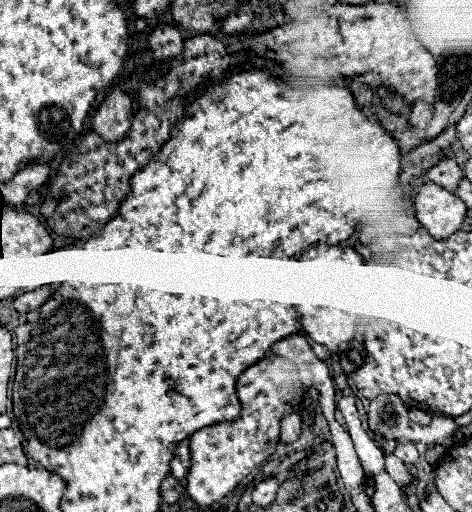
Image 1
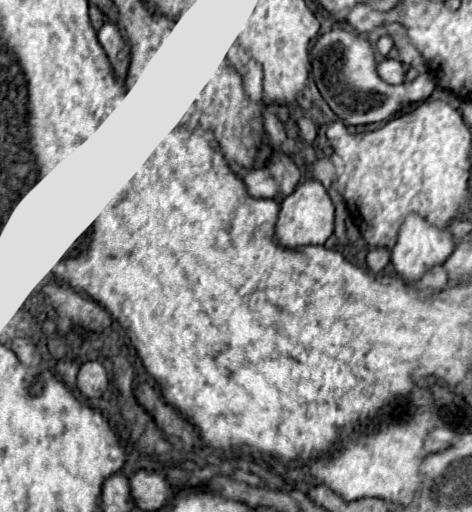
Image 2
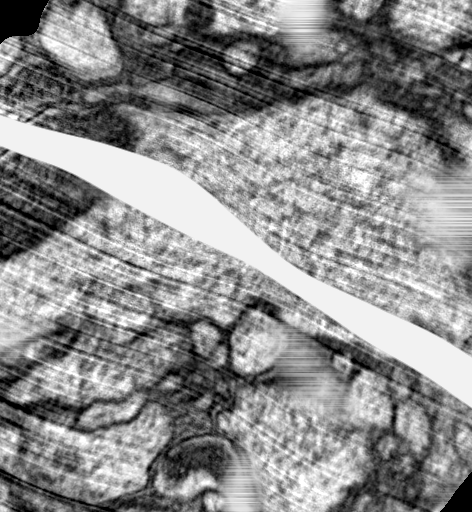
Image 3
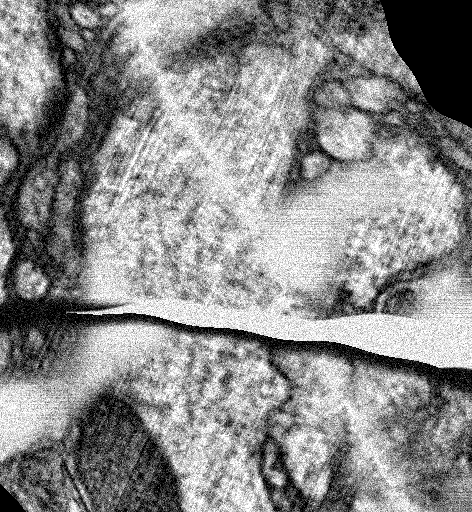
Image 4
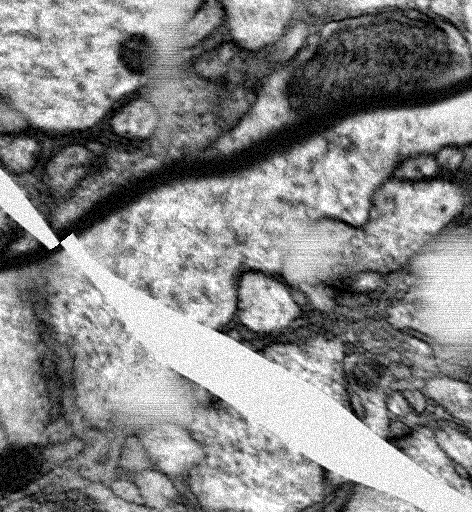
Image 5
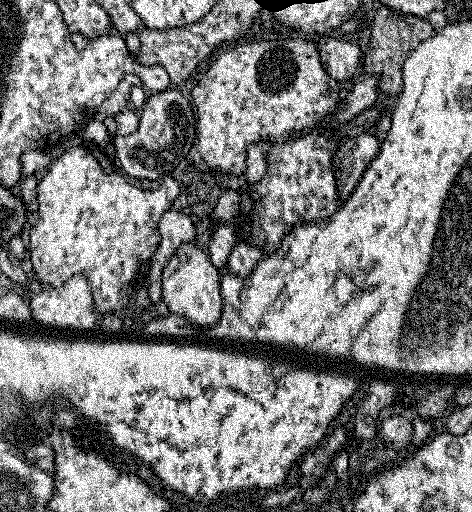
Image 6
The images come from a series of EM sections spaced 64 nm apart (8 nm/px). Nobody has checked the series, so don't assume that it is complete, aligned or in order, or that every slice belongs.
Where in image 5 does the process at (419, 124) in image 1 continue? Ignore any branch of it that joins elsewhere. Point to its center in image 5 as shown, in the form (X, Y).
(60, 430)

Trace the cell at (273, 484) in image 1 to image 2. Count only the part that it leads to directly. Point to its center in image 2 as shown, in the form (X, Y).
(251, 75)

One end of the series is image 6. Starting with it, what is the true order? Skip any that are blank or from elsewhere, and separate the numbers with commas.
6, 2, 3, 4, 5, 1

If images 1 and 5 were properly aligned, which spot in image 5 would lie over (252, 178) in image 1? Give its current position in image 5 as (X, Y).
(164, 214)

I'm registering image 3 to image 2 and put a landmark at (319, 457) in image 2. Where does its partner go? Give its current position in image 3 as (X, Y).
(448, 141)

